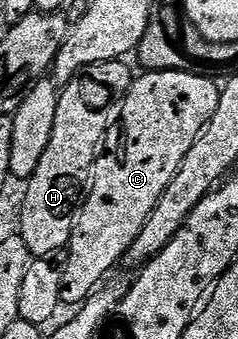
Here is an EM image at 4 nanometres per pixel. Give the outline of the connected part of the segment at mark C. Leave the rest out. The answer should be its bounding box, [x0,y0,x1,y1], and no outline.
[62,69,221,306]

